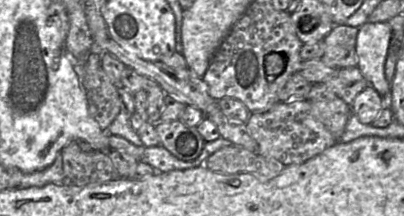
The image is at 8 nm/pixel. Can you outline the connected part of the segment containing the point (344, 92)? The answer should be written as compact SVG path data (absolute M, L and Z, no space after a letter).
M357 66L341 68L325 81L313 84L306 100L316 101L338 96L351 105L356 95L368 85Z

